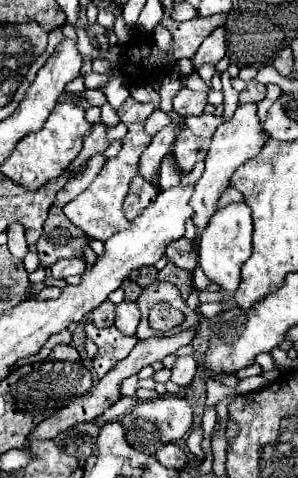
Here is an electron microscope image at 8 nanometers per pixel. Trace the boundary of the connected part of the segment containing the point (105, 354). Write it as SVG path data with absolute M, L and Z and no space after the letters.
M91 322L85 324L85 334L97 344L97 356L93 358L93 370L97 378L103 378L109 370L117 366L137 344L137 336L125 336L115 326L111 328L95 328Z

